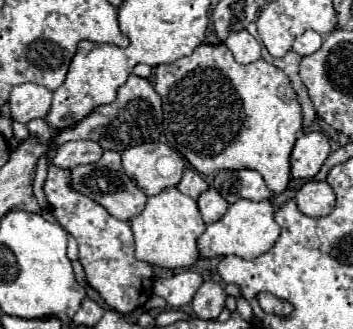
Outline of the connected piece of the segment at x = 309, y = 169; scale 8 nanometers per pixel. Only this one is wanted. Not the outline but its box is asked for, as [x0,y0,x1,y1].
[291,131,329,179]

